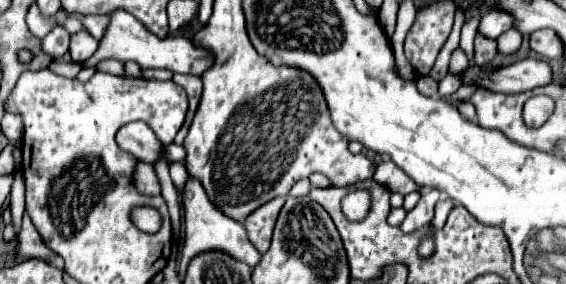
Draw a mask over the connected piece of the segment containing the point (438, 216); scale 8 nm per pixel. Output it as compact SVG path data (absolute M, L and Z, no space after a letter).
M441 199L437 205L435 205L435 221L431 223L433 227L439 227L441 229L441 225L445 225L445 219L447 219L447 215L449 215L449 211L453 209L453 201L451 199Z

